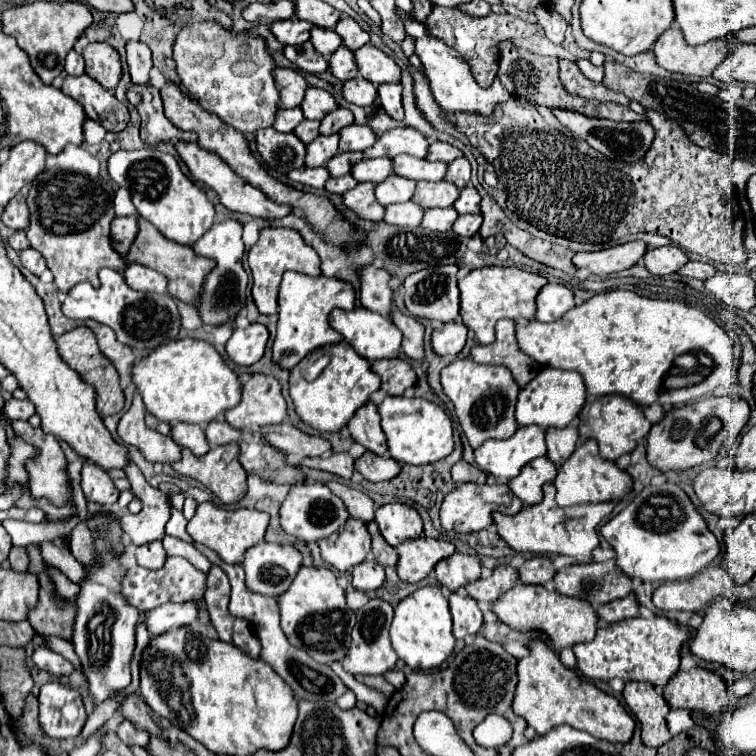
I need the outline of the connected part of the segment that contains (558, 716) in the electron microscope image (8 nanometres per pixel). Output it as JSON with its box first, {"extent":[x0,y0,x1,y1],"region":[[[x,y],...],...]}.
{"extent":[512,638,634,742],"region":[[[532,638],[528,652],[530,656],[518,658],[518,686],[512,704],[514,712],[522,716],[528,726],[532,726],[538,734],[544,734],[560,724],[570,724],[608,742],[630,740],[634,732],[634,718],[612,694],[606,694],[592,682],[586,684],[576,670],[562,664],[558,652],[550,648],[548,642]]]}

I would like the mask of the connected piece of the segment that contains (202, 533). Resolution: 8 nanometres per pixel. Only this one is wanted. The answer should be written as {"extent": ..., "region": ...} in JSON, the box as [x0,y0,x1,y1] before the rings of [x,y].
{"extent":[188,502,270,564],"region":[[[204,502],[196,508],[196,514],[188,522],[188,534],[192,536],[194,542],[200,542],[208,548],[212,548],[224,562],[228,564],[240,564],[244,560],[244,552],[262,542],[268,530],[270,516],[260,510],[248,510],[248,508],[238,508],[238,510],[226,510],[216,506],[214,502]]]}

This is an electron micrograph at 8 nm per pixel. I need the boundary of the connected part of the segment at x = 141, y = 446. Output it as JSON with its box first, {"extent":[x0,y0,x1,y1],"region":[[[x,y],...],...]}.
{"extent":[118,394,180,462],"region":[[[136,394],[132,400],[132,408],[124,412],[118,424],[118,434],[124,444],[136,446],[148,462],[176,462],[180,460],[180,446],[164,434],[156,430],[148,430],[144,424],[146,408],[142,404],[142,396]]]}

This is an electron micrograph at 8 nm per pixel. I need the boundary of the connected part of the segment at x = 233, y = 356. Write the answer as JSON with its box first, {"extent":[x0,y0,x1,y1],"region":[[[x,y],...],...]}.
{"extent":[226,324,268,366],"region":[[[250,324],[248,328],[234,330],[232,338],[226,342],[226,352],[232,362],[240,366],[250,366],[264,356],[268,342],[268,330],[264,324]]]}

